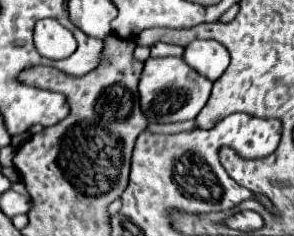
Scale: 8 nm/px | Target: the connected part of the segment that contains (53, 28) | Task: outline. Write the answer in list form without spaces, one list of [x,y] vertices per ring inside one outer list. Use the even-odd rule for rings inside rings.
[[[47,18],[36,23],[34,45],[48,59],[66,59],[77,48],[77,41],[57,20]]]

